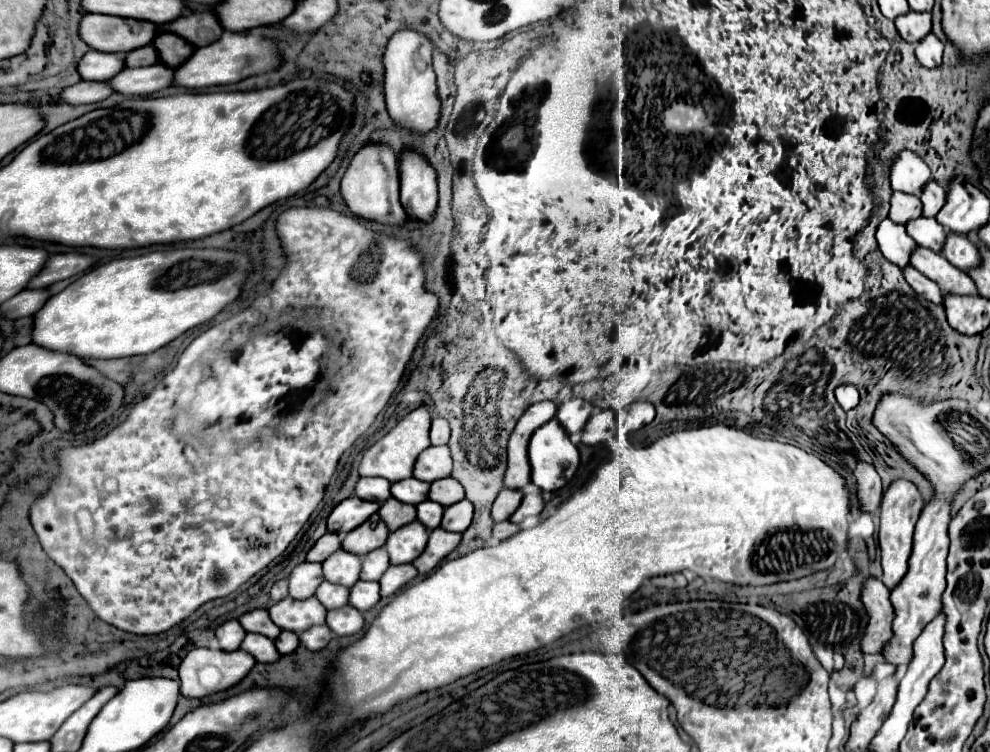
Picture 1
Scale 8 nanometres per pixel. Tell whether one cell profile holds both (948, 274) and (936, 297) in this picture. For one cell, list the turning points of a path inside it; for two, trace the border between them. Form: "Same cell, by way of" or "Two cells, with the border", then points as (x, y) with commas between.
Two cells, with the border (910, 265), (919, 270), (921, 274), (927, 276), (927, 278), (933, 280), (933, 282), (936, 282), (944, 295)

